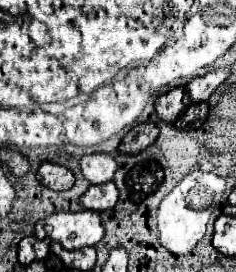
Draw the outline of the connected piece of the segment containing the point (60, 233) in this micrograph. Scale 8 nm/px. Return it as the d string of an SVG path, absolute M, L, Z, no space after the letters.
M58 212L40 220L34 228L34 236L60 242L66 250L80 250L98 244L104 236L104 228L98 212Z

